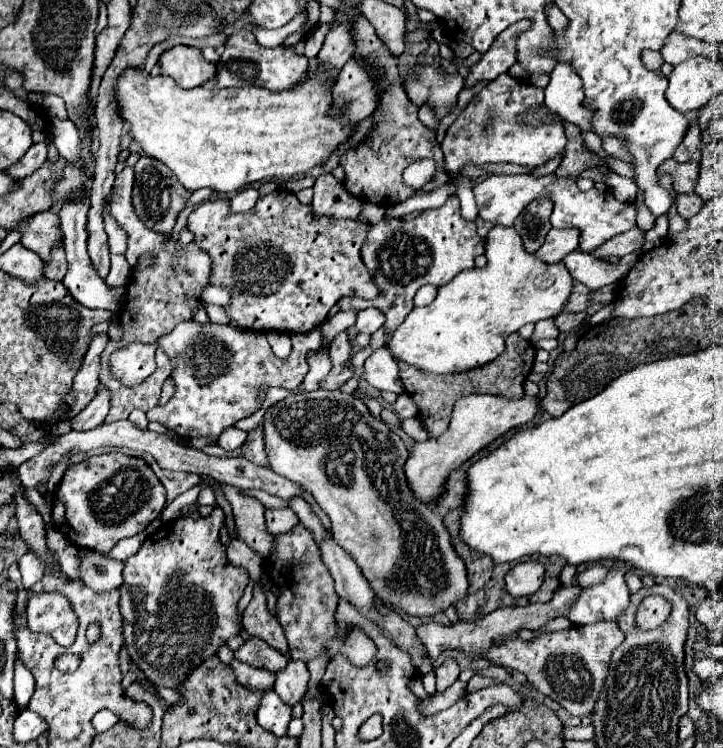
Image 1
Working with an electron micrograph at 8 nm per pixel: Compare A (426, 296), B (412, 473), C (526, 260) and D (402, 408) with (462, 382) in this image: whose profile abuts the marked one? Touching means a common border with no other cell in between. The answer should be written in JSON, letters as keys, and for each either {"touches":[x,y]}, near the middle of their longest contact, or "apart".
{"A":"apart","B":{"touches":[468,394]},"C":{"touches":[459,371]},"D":{"touches":[413,402]}}

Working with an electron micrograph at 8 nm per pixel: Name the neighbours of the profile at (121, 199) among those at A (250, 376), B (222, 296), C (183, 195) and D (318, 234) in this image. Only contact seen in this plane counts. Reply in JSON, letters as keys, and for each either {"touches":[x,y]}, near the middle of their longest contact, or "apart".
{"A":{"touches":[173,329]},"B":{"touches":[199,294]},"C":{"touches":[134,210]},"D":{"touches":[208,257]}}

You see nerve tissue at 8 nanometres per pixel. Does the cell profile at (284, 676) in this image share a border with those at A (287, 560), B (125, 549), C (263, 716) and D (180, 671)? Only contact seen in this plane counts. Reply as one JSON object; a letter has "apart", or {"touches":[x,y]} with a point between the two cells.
{"A":{"touches":[299,659]},"B":"apart","C":{"touches":[281,698]},"D":"apart"}

